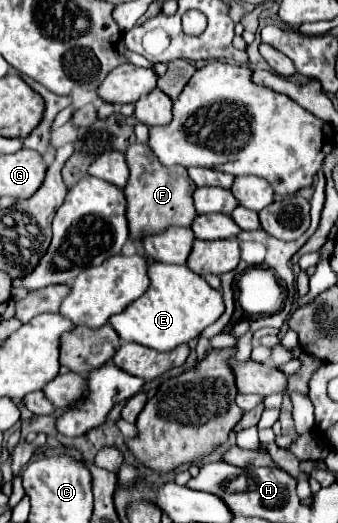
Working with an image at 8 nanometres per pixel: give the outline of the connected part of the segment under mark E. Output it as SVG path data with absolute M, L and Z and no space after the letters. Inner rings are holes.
M152 262L148 266L150 286L126 310L110 316L110 326L118 332L122 342L136 342L154 350L172 350L178 344L188 344L200 332L218 320L224 310L222 294L208 286L208 282L194 274L188 266Z

